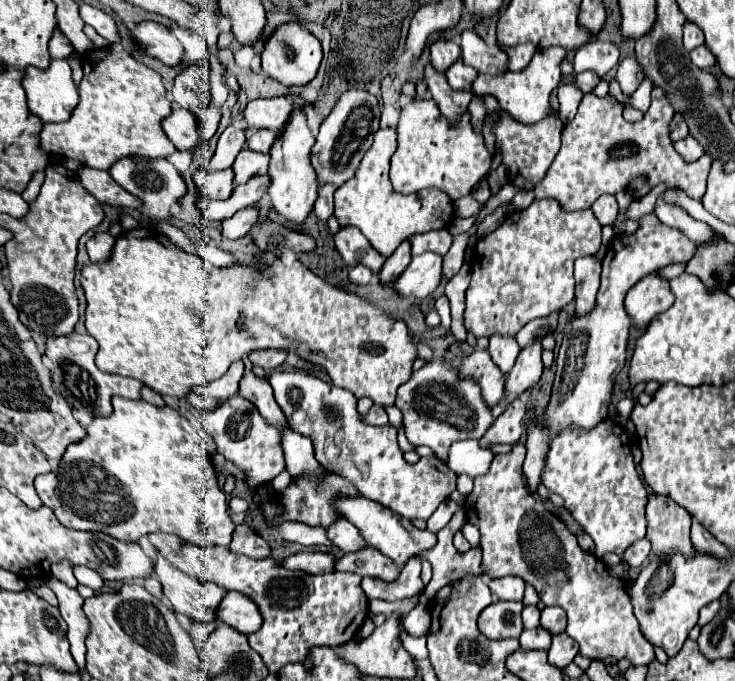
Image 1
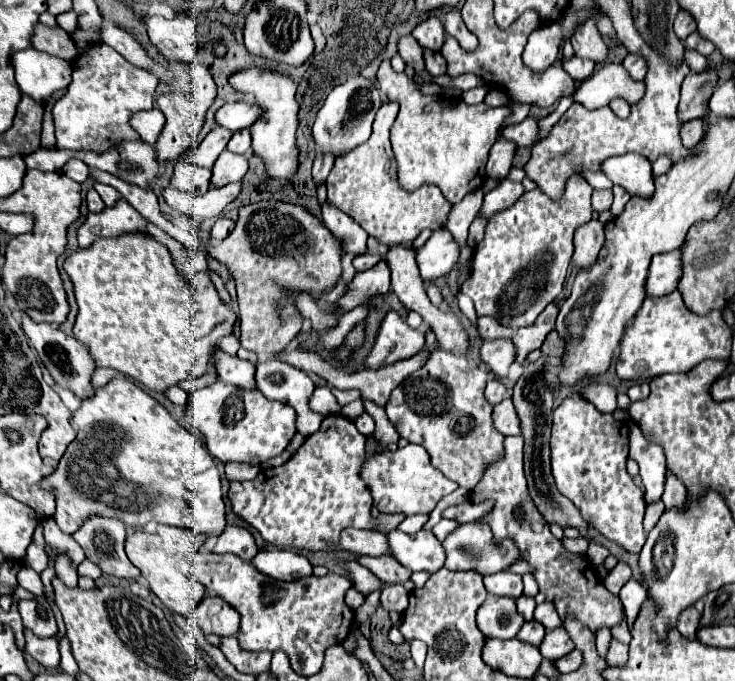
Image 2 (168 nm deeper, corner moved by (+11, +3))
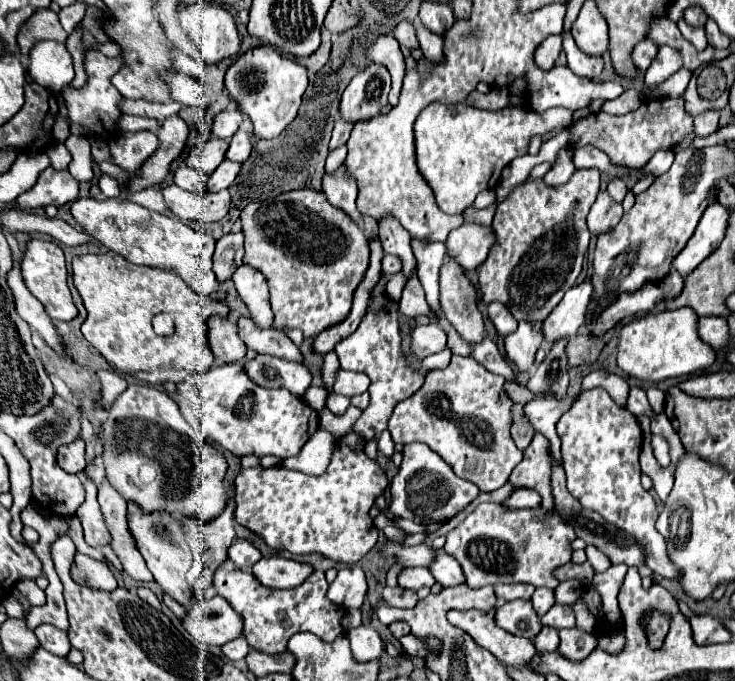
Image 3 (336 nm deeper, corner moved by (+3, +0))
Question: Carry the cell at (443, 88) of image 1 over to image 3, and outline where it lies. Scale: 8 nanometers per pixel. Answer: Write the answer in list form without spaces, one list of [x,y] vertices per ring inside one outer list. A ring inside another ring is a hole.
[[[399,21],[395,27],[393,27],[393,35],[395,39],[405,45],[405,47],[419,47],[417,43],[417,35],[415,35],[415,27],[409,23],[409,21]]]

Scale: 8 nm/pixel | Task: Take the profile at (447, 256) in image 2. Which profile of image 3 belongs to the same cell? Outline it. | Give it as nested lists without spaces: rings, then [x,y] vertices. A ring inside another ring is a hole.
[[[463,223],[459,229],[451,231],[447,239],[447,253],[455,261],[459,261],[465,269],[479,267],[493,247],[493,227],[481,223]]]

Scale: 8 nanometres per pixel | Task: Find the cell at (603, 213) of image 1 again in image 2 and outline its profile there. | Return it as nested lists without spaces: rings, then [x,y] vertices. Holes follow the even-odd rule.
[[[593,190],[591,206],[593,206],[593,210],[595,210],[597,214],[609,210],[609,208],[611,208],[611,202],[613,202],[613,192],[611,192],[611,190]]]

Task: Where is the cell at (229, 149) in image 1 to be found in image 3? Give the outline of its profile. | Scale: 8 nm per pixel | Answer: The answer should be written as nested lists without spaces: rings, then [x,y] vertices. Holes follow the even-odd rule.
[[[211,137],[207,139],[203,145],[193,147],[185,159],[185,163],[205,175],[211,175],[213,169],[217,169],[217,165],[225,159],[225,151],[227,151],[227,141],[225,139],[217,139]]]

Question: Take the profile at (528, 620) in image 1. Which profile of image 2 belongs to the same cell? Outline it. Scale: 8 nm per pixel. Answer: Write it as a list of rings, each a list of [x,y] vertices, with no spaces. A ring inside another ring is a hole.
[[[519,596],[517,598],[517,612],[525,618],[525,620],[533,620],[533,610],[535,610],[535,600],[529,596]]]

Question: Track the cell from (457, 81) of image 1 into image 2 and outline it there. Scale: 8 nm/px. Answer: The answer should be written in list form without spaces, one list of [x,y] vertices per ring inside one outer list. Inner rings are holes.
[[[425,50],[425,68],[431,76],[441,76],[447,72],[447,62],[441,56],[441,52],[429,52]]]

